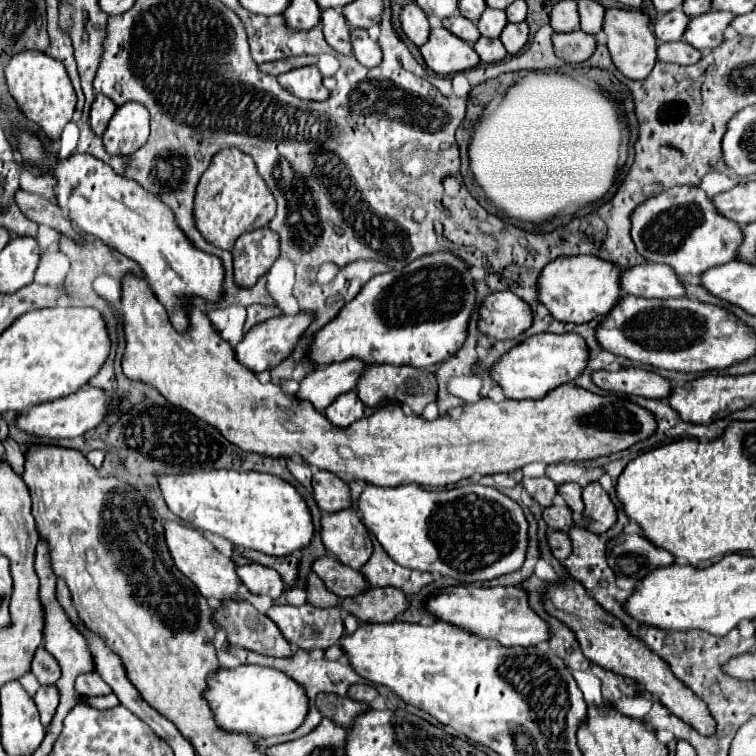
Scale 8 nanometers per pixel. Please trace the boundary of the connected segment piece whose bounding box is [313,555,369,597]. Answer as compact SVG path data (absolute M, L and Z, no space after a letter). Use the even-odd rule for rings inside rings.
M321 557L313 563L313 571L325 581L325 585L339 597L353 597L369 589L361 571L355 571L333 557Z

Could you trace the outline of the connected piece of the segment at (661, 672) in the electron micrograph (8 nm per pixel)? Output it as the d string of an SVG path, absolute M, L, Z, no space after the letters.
M569 579L565 585L551 585L543 597L543 603L545 603L547 613L551 613L553 617L561 619L565 625L575 629L581 649L589 661L595 661L597 665L611 669L623 677L635 679L635 683L639 687L643 687L651 695L657 695L659 703L665 709L669 709L681 721L689 723L695 731L699 731L705 737L715 735L717 723L715 723L713 715L709 713L705 701L701 701L693 691L689 691L687 685L683 685L675 677L671 667L665 665L665 661L655 651L651 651L643 641L633 637L629 633L629 629L615 615L607 613L601 605L597 605L597 601L587 595L587 591L583 589L583 585L579 581Z

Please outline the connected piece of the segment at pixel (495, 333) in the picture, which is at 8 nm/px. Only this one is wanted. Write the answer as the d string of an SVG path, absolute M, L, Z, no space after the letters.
M499 291L485 297L479 309L479 329L493 339L517 339L533 325L529 303L513 291Z

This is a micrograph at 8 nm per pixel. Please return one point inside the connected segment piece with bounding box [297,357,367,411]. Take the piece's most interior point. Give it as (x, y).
(321, 386)

